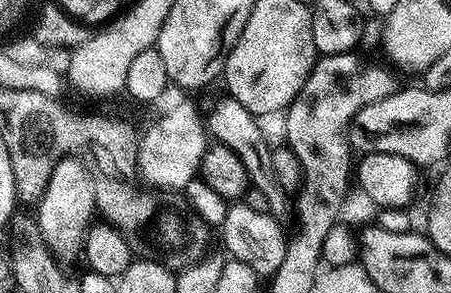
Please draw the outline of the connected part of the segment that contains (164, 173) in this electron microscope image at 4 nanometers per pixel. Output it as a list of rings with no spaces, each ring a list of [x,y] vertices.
[[[181,101],[173,105],[146,133],[140,134],[137,142],[137,171],[142,182],[149,185],[162,185],[165,189],[184,190],[186,185],[198,176],[201,168],[201,156],[207,148],[207,121],[189,101]]]

